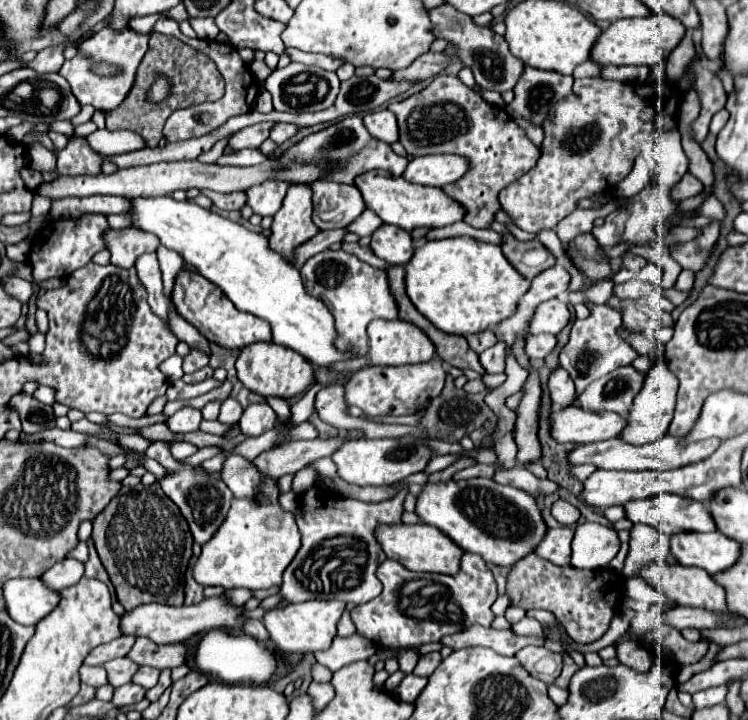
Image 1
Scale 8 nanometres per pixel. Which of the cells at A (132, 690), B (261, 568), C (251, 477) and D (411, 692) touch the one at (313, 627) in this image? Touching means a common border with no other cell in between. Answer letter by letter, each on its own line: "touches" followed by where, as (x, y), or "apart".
A: apart
B: apart
C: apart
D: apart

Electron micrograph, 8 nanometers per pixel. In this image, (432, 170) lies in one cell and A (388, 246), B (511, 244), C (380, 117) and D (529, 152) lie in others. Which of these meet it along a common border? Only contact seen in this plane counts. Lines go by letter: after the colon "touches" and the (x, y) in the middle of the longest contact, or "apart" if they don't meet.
A: apart
B: apart
C: apart
D: touches (450, 153)

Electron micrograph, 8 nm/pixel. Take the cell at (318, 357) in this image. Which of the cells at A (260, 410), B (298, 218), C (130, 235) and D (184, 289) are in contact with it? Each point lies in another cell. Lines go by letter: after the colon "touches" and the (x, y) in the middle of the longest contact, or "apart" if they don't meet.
A: apart
B: touches (278, 253)
C: touches (148, 232)
D: touches (234, 304)

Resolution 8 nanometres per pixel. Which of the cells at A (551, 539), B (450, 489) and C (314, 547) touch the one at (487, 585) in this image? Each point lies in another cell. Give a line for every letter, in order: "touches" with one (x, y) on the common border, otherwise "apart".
A: apart
B: touches (477, 554)
C: touches (379, 581)

